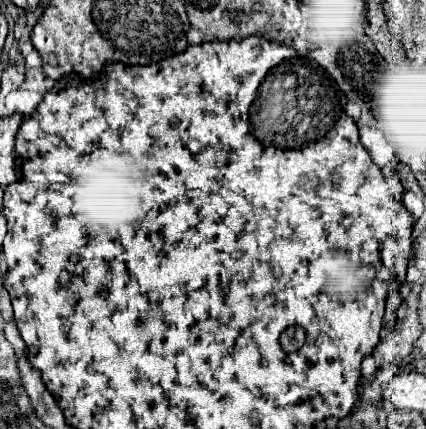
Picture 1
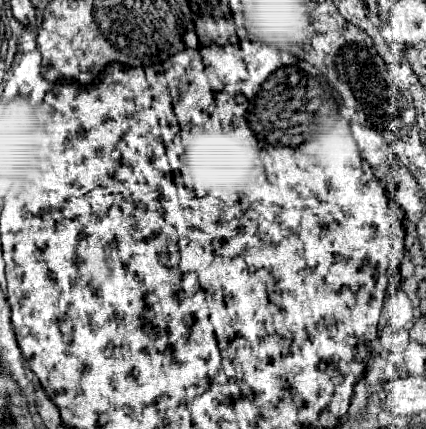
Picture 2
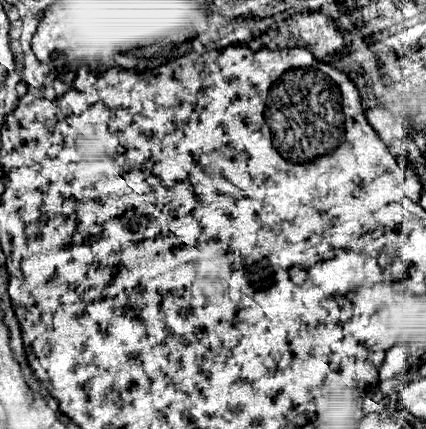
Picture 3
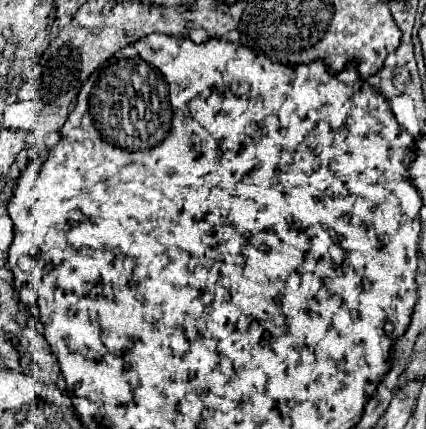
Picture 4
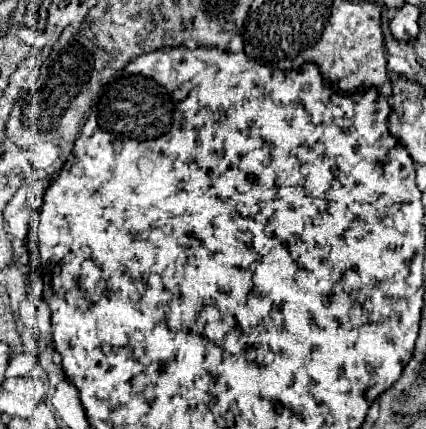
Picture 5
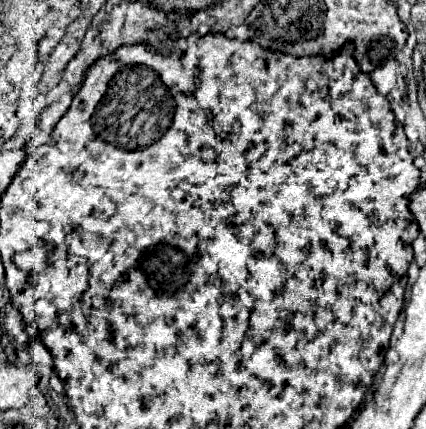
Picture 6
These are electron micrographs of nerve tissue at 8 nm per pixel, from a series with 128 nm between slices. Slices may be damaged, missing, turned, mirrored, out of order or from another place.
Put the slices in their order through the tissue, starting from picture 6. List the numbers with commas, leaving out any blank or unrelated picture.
6, 3, 4, 1, 2, 5

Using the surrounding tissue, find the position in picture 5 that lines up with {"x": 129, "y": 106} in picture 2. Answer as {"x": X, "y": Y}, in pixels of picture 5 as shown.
{"x": 296, "y": 106}

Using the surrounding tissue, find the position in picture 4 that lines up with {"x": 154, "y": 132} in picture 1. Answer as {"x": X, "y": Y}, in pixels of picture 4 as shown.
{"x": 271, "y": 132}

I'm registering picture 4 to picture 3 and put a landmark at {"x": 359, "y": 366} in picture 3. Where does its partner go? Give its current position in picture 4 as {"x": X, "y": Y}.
{"x": 77, "y": 356}

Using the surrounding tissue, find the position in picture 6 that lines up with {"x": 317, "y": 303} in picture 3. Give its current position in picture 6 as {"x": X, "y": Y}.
{"x": 119, "y": 293}

